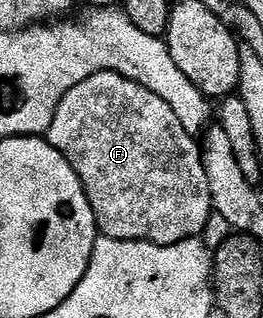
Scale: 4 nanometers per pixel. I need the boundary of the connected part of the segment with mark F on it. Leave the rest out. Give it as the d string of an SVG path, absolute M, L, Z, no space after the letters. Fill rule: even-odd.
M115 70L100 72L96 76L88 76L88 80L80 80L72 92L65 94L60 100L60 108L56 108L56 116L52 116L52 124L44 135L47 142L52 144L72 164L76 176L82 182L84 192L88 196L88 204L92 204L94 219L98 225L98 233L103 238L112 240L132 240L133 242L151 242L157 246L171 246L177 242L183 242L189 238L198 238L201 230L210 222L210 216L215 213L214 202L209 194L208 177L205 172L204 160L202 159L202 147L195 135L189 134L180 124L180 116L156 96L156 92L148 92L140 84L128 80L123 74L117 74Z

